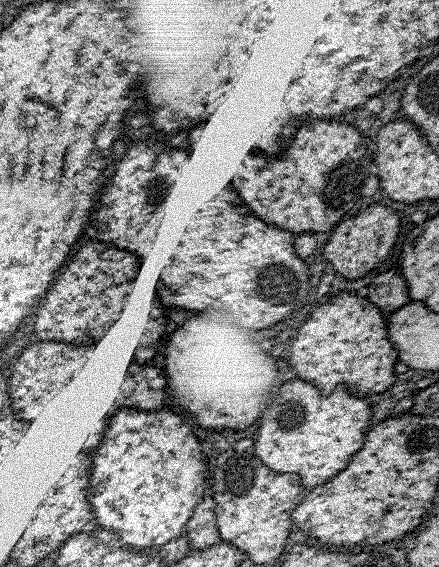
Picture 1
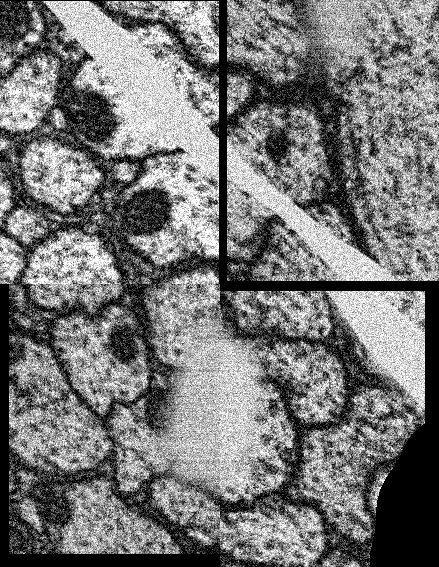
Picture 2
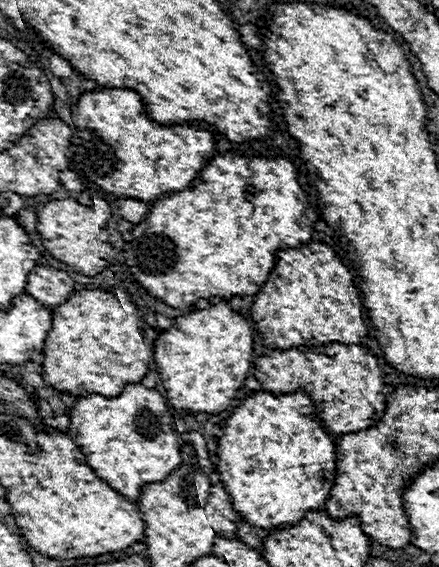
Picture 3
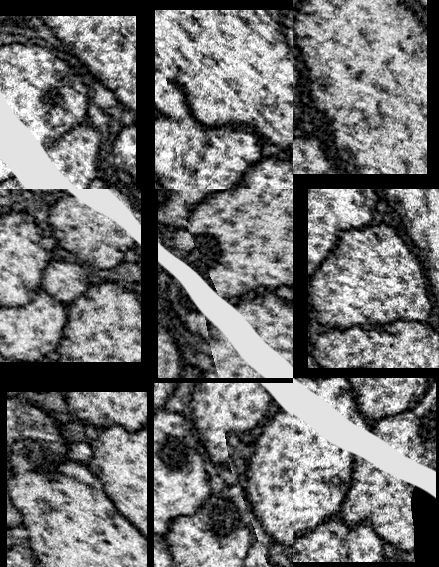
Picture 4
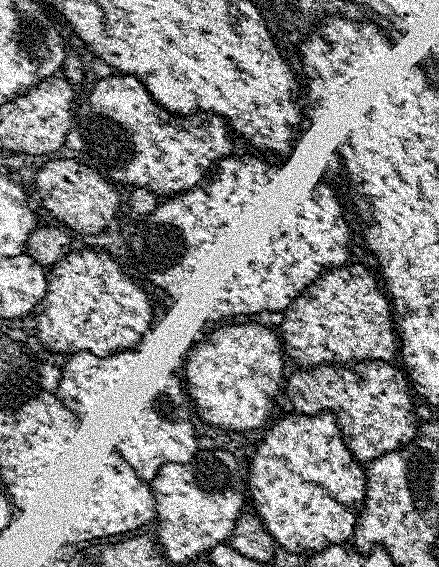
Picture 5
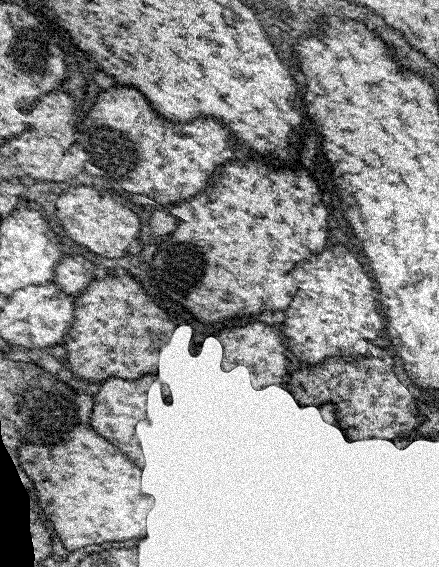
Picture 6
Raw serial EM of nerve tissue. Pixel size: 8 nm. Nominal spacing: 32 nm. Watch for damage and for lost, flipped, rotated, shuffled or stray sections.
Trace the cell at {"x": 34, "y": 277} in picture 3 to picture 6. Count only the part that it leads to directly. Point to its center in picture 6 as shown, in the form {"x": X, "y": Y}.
{"x": 73, "y": 274}

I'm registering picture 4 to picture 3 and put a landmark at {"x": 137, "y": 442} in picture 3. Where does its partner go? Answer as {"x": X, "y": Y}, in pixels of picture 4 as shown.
{"x": 161, "y": 470}

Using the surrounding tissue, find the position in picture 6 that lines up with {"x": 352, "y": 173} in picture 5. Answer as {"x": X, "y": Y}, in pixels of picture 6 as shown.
{"x": 329, "y": 152}

